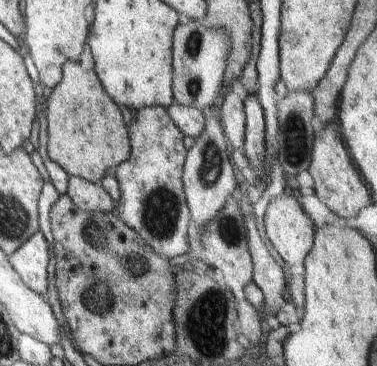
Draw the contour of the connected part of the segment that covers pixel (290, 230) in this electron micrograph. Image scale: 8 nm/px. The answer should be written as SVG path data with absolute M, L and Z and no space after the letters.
M290 195L272 199L264 215L268 239L288 267L304 265L313 246L313 221Z

